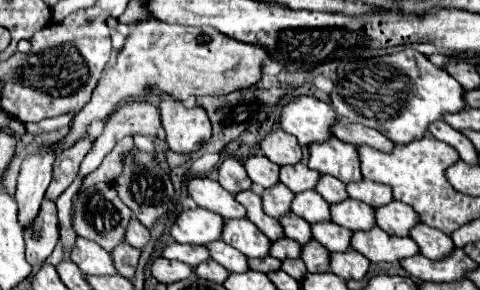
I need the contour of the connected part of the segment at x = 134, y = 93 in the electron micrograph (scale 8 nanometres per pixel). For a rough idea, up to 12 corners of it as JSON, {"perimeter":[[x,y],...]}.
{"perimeter":[[137,24],[65,148],[93,120],[163,94],[225,96],[261,80],[261,46]]}

